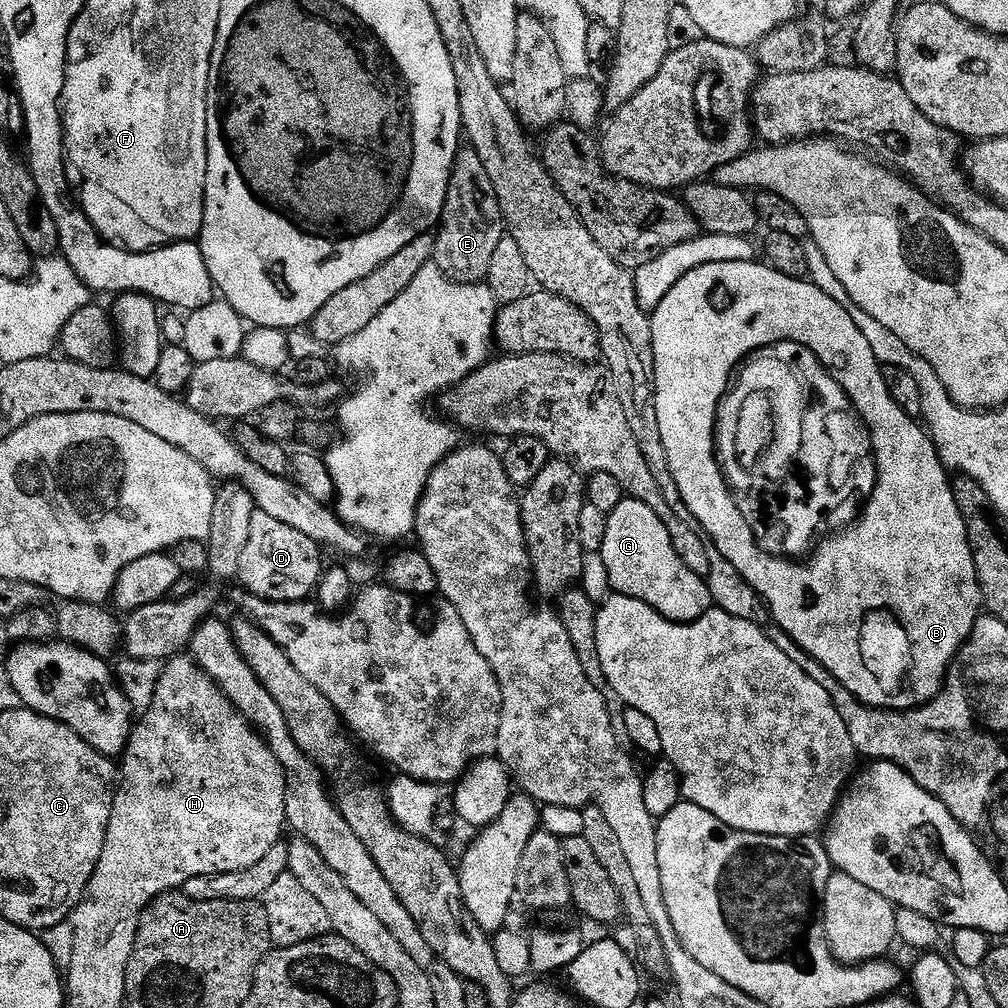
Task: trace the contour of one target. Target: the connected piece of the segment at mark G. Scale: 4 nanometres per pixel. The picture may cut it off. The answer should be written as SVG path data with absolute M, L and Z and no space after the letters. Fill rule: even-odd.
M625 498L614 506L614 510L608 513L606 538L599 553L602 562L606 562L609 589L613 593L646 602L646 606L650 606L659 616L675 620L678 624L691 624L713 607L707 579L699 571L686 567L682 558L678 558L662 518L650 506L646 506L646 502Z

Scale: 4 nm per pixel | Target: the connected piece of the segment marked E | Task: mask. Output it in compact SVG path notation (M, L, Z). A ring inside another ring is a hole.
M471 146L461 147L450 174L450 186L446 190L444 212L434 232L436 245L432 258L436 265L454 282L478 284L488 279L490 258L498 242L506 235L504 215L498 206L490 174L482 166L482 158Z

